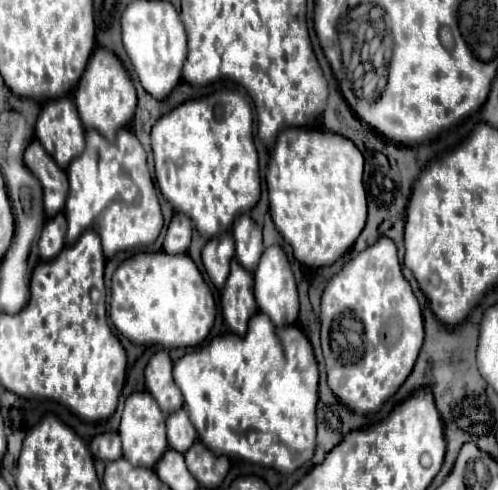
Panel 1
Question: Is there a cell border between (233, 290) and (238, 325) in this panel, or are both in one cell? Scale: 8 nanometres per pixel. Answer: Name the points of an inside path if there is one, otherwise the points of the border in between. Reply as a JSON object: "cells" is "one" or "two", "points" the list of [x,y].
{"cells":"one","points":[[233,324]]}

